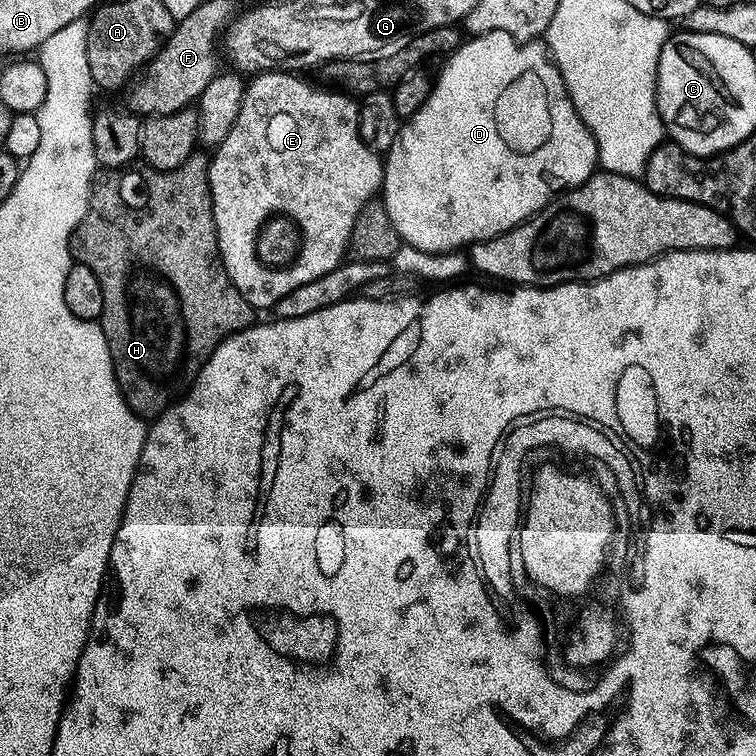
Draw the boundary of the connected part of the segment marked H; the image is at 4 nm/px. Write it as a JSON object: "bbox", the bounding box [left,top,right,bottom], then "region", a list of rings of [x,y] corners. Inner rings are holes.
{"bbox":[70,154,254,418],"region":[[[193,154],[188,157],[186,162],[182,162],[182,166],[178,166],[174,170],[157,172],[154,168],[145,167],[141,176],[131,176],[131,171],[128,170],[121,172],[116,170],[101,171],[92,182],[88,197],[88,212],[76,227],[75,232],[72,233],[70,247],[73,257],[79,263],[90,266],[90,270],[94,270],[94,278],[98,278],[98,286],[102,286],[104,301],[102,302],[102,314],[98,323],[108,343],[116,381],[120,383],[120,393],[124,395],[124,401],[141,418],[161,416],[168,407],[176,403],[188,391],[192,381],[200,373],[200,369],[212,356],[213,350],[233,332],[250,328],[254,323],[254,317],[252,317],[254,310],[250,306],[250,302],[246,302],[246,298],[242,298],[240,291],[232,284],[220,257],[216,223],[212,213],[212,195],[208,189],[208,161],[207,155]]]}

